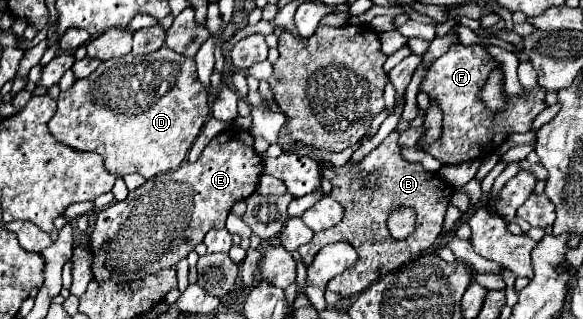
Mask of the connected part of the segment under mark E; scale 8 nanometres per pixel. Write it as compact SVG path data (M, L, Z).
M228 127L220 135L216 135L206 149L202 151L196 163L182 163L176 171L162 173L142 187L128 193L124 201L112 203L110 207L98 213L90 249L92 249L92 271L98 281L114 279L118 285L138 281L148 273L158 273L160 269L176 265L180 259L188 257L190 251L204 239L210 229L222 229L226 225L226 217L236 201L248 199L258 185L258 179L264 171L262 157L254 151L254 137L246 129Z

